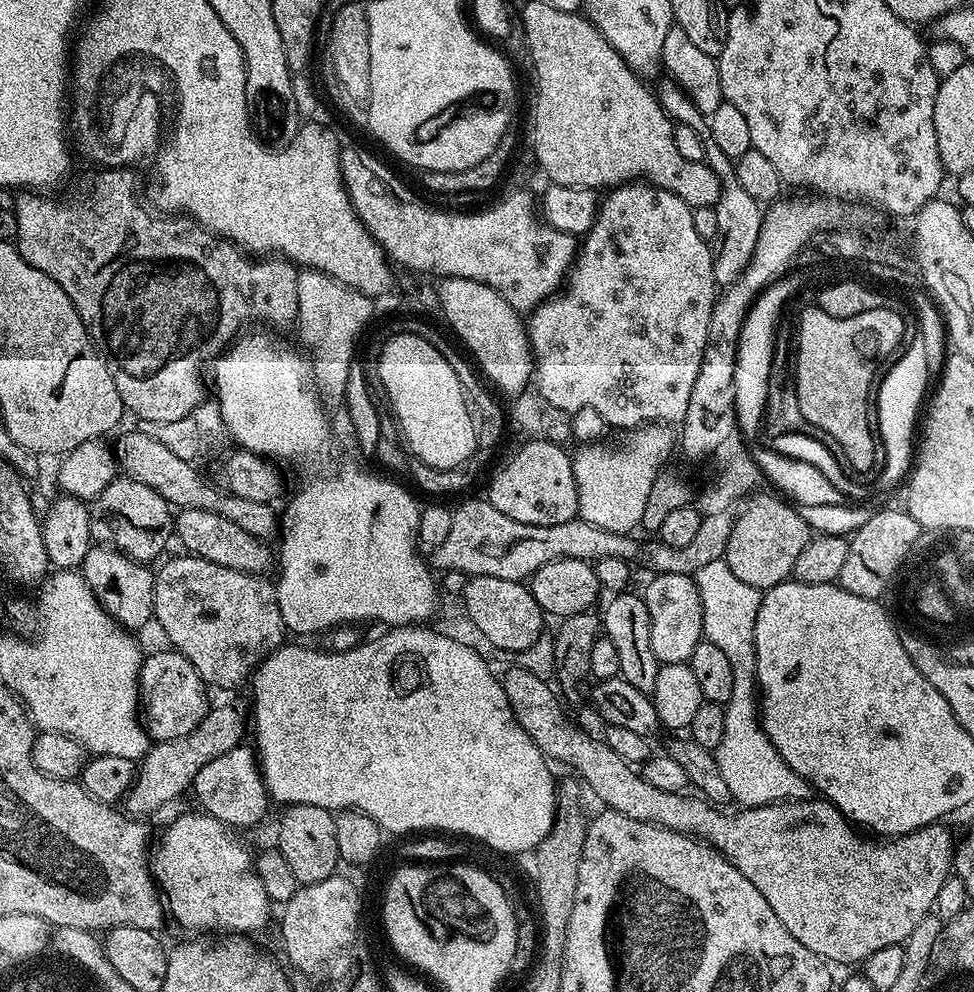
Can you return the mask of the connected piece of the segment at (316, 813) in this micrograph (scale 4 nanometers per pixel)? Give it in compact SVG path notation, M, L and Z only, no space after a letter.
M293 804L283 809L284 817L280 820L280 829L276 832L275 847L286 858L290 870L294 870L297 885L322 882L327 876L337 871L336 864L341 863L338 854L338 837L334 826L336 816L322 806Z

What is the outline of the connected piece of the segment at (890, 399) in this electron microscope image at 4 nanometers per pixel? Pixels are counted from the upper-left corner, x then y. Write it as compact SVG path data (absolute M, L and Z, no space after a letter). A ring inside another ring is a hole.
M916 338L913 344L908 349L906 348L891 361L891 364L893 363L892 369L885 374L884 381L882 381L882 376L878 384L878 391L874 396L874 420L878 425L878 440L882 445L880 480L888 488L894 487L900 479L901 483L913 463L914 440L912 444L912 431L915 428L917 431L918 417L921 415L922 405L925 403L926 393L929 391L928 379L930 379L930 373L927 368L926 351L922 340ZM920 403L922 403L921 408ZM916 415L918 415L917 420ZM883 464L884 469L882 469Z

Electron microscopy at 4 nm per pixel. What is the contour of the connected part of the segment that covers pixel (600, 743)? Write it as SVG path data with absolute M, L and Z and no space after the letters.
M509 666L501 675L507 704L515 720L547 759L558 760L574 768L583 785L587 789L589 787L604 803L601 805L605 809L621 812L626 814L626 818L647 824L659 824L661 828L682 832L685 836L695 836L722 852L735 868L742 870L742 874L754 882L754 886L758 886L758 894L770 902L774 914L778 914L778 922L782 922L782 926L786 926L786 930L790 930L790 934L794 934L794 938L798 938L798 942L802 942L802 946L816 956L833 965L859 965L870 954L874 954L874 950L882 950L891 944L903 945L910 930L914 930L914 926L918 926L918 922L922 922L922 918L935 909L938 889L953 871L954 836L943 828L943 823L927 824L905 836L884 838L877 842L867 835L856 836L857 829L829 800L823 798L740 808L733 816L727 816L724 813L727 811L699 795L688 796L684 792L667 792L658 790L658 786L650 786L643 775L633 765L618 758L618 754L614 754L614 750L610 750L603 739L595 739L571 722L562 708L561 697L549 681L534 675L532 670L524 666Z

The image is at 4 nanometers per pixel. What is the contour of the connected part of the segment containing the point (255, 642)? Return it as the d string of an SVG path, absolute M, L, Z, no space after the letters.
M179 554L168 560L155 573L154 620L160 623L164 636L171 647L182 653L198 670L205 685L216 688L236 688L247 681L275 648L286 640L286 629L282 622L280 598L276 585L263 575L252 576L248 572L230 570L218 562L210 562L201 556Z

